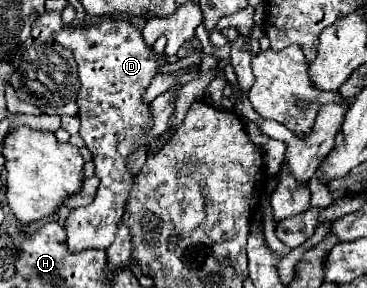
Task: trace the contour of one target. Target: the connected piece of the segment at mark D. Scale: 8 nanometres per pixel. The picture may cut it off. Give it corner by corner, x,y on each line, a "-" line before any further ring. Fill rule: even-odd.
101,20
85,28
63,28
55,40
69,48
77,60
81,92
77,98
81,130
79,136
93,154
95,174
101,180
95,200
85,208
73,208
65,220
67,250
71,254
81,250
105,250
113,242
117,224
123,218
127,198
133,188
133,176
127,170
127,156
133,148
145,144
151,124
149,106
143,104
143,92
157,74
157,66
165,60
155,56
143,42
141,32
125,20

